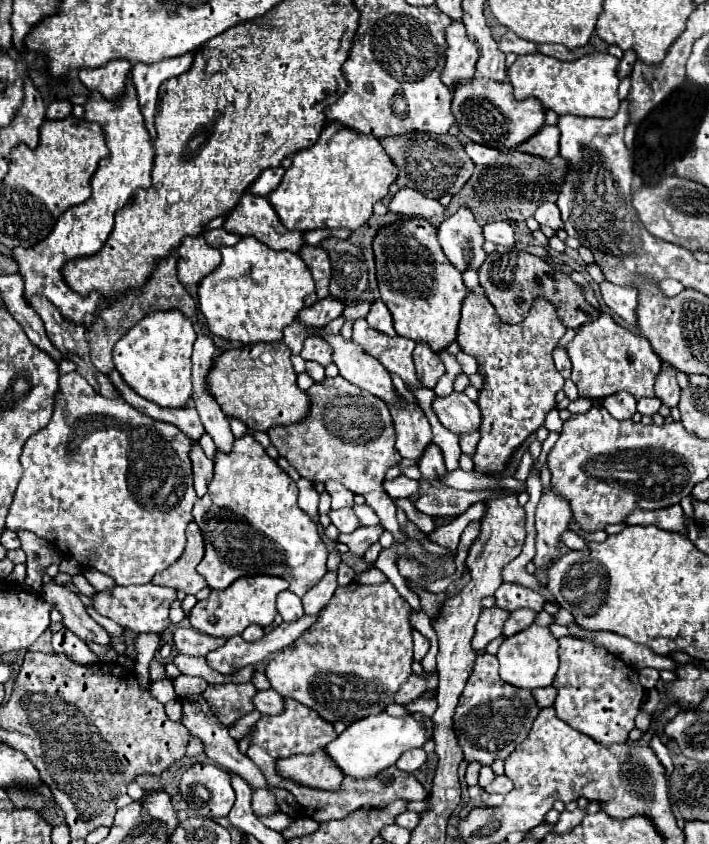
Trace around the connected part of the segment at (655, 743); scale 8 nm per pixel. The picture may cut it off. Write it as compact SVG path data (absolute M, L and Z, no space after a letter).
M655 735L651 740L650 747L653 749L656 756L658 756L660 762L662 762L666 770L666 778L669 780L674 770L674 764L667 747L661 742L658 735Z

